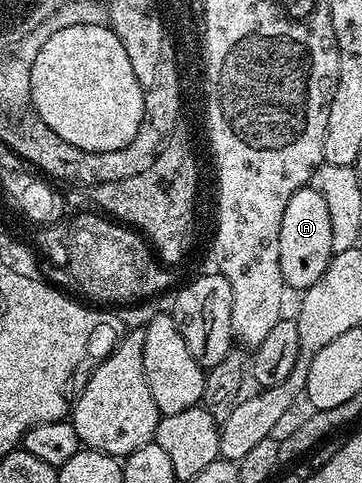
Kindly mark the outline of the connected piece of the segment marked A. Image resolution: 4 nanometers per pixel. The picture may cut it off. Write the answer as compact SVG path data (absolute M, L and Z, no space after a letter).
M302 187L292 195L290 202L286 202L286 214L282 214L280 223L278 254L282 278L289 289L303 290L314 286L318 278L326 274L326 266L334 253L331 248L330 210L318 187Z

